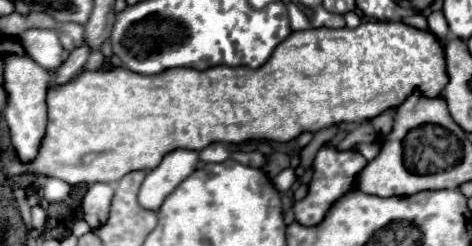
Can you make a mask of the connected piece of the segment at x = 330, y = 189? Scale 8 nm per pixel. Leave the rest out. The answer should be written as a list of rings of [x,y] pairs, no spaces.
[[[330,142],[322,144],[322,148],[318,150],[314,164],[312,164],[312,180],[308,184],[308,194],[306,198],[302,198],[300,202],[294,202],[294,218],[298,224],[302,226],[316,226],[324,220],[326,212],[330,210],[330,206],[342,198],[346,192],[350,192],[356,184],[356,176],[360,174],[360,170],[368,164],[368,160],[356,152],[356,150],[338,150],[336,146],[332,146]]]

